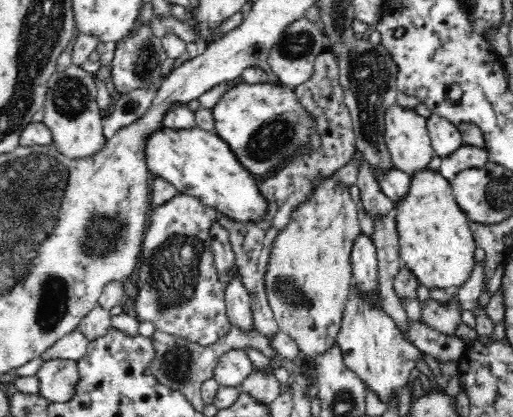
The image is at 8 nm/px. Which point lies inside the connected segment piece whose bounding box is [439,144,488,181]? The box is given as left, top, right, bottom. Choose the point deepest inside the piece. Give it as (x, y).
(466, 157)

